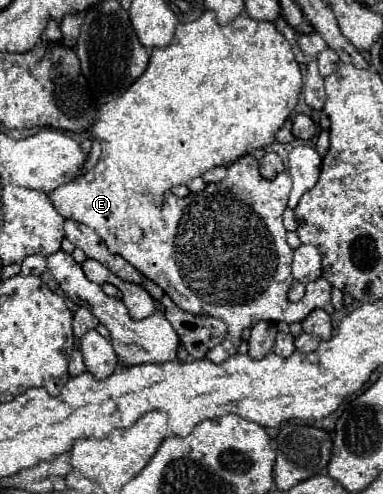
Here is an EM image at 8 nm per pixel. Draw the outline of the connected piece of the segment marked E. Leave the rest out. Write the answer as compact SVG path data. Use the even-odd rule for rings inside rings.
M252 153L238 157L232 165L228 165L228 175L222 181L206 185L200 193L188 193L186 197L176 197L166 193L162 201L156 201L148 191L132 191L124 189L120 181L120 169L112 165L112 159L102 157L88 173L80 175L72 183L66 183L50 193L52 203L64 219L74 219L98 231L110 251L120 253L128 259L136 269L144 273L150 281L158 283L166 295L184 311L192 311L196 315L214 315L220 317L228 325L228 337L222 345L216 345L206 353L206 359L214 363L222 363L234 353L238 353L240 337L248 325L254 325L260 319L268 321L302 321L312 309L324 309L328 313L334 311L330 301L330 283L324 277L318 277L316 283L308 285L308 291L302 301L290 303L288 289L292 283L290 261L292 249L286 241L286 227L282 223L282 213L288 207L288 195L292 189L292 179L284 171L276 179L266 181L258 175L258 161ZM136 223L140 229L138 239L128 237L128 225Z

